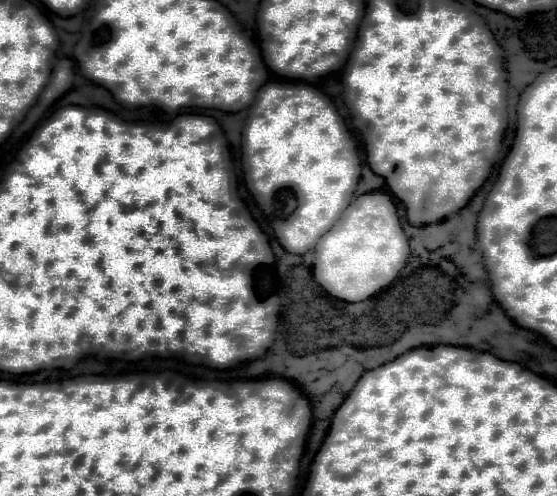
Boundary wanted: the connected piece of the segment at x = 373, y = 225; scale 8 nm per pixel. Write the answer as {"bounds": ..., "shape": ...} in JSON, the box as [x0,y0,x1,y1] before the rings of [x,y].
{"bounds":[315,190,409,302],"shape":[[[385,190],[357,196],[345,216],[317,242],[315,280],[335,298],[361,302],[387,288],[409,258],[409,238],[401,226],[393,198]]]}

